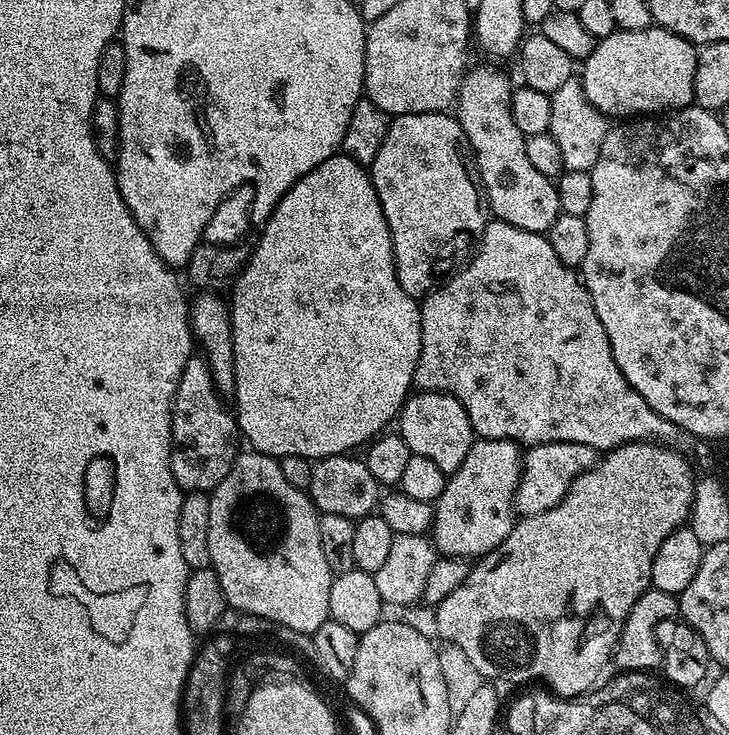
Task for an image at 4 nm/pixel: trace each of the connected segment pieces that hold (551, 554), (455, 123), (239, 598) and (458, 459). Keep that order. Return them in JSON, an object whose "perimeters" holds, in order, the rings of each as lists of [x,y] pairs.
{"perimeters":[[[[639,440],[636,444],[623,444],[621,448],[612,448],[597,459],[596,465],[586,470],[570,486],[568,493],[550,510],[542,510],[542,514],[520,516],[512,525],[510,534],[502,546],[490,550],[472,564],[470,574],[450,598],[435,605],[436,632],[444,640],[449,640],[476,672],[481,672],[489,681],[509,680],[512,684],[528,684],[531,680],[541,680],[545,689],[551,690],[561,698],[582,695],[597,683],[595,681],[604,672],[604,667],[613,659],[616,643],[622,634],[622,626],[638,598],[647,592],[652,583],[652,567],[654,554],[658,554],[658,546],[666,542],[666,538],[674,530],[685,527],[692,515],[692,499],[696,493],[697,473],[692,473],[688,465],[689,457],[685,453],[662,444],[653,444],[647,440]]],[[[447,111],[402,114],[389,123],[386,138],[382,138],[382,147],[378,149],[378,158],[374,158],[370,165],[370,175],[378,202],[382,202],[382,214],[386,214],[386,222],[390,226],[398,282],[408,296],[423,298],[434,287],[432,267],[447,250],[448,243],[455,236],[464,236],[467,232],[472,238],[479,237],[490,219],[490,209],[480,186],[480,172],[476,169],[470,142],[459,120]]],[[[255,450],[241,451],[232,463],[230,474],[212,489],[210,502],[210,558],[211,568],[222,582],[222,594],[227,607],[273,620],[281,629],[311,634],[330,617],[330,586],[334,573],[322,554],[318,538],[320,516],[312,497],[303,488],[290,486],[282,475],[280,461]]],[[[421,392],[409,395],[398,417],[398,434],[410,446],[413,456],[430,458],[434,466],[445,474],[451,474],[462,466],[466,454],[470,454],[470,446],[474,439],[474,433],[470,426],[468,412],[454,398],[445,392]]]]}

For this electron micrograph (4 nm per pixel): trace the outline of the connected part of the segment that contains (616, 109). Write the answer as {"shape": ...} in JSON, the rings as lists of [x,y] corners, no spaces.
{"shape":[[[659,26],[633,32],[617,30],[596,42],[596,49],[582,61],[584,73],[579,73],[578,79],[588,101],[605,117],[664,114],[693,103],[696,53],[689,40]]]}

